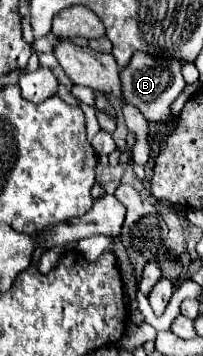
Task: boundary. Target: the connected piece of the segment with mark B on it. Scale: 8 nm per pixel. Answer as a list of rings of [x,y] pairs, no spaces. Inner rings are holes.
[[[136,53],[136,57],[132,57],[130,65],[124,71],[120,71],[124,101],[138,107],[148,123],[158,123],[158,125],[170,123],[174,119],[170,105],[176,101],[176,97],[180,97],[180,93],[186,87],[180,69],[182,69],[180,61],[172,61],[172,65],[170,65],[170,61],[160,61],[156,57]]]

